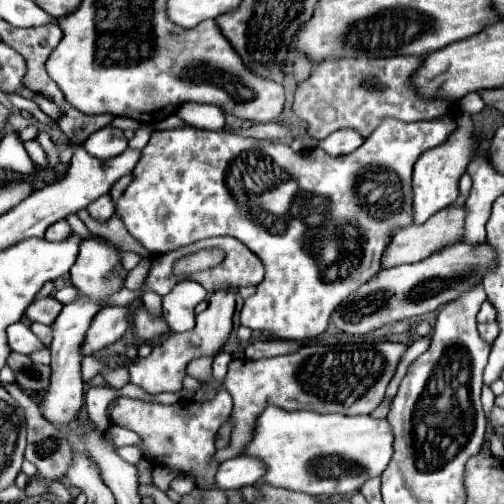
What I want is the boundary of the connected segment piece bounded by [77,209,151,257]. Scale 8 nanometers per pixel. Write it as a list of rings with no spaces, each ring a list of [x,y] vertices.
[[[81,209],[79,213],[79,219],[87,225],[87,229],[93,233],[93,235],[101,235],[101,237],[105,237],[105,239],[109,239],[111,243],[115,243],[119,249],[123,249],[123,251],[135,251],[135,253],[139,253],[141,257],[151,257],[151,253],[145,249],[145,247],[141,247],[141,243],[137,243],[127,231],[125,231],[125,227],[123,227],[123,223],[121,223],[121,219],[117,217],[117,215],[113,215],[109,221],[95,221],[95,219],[91,219],[91,215],[85,211],[85,209]]]

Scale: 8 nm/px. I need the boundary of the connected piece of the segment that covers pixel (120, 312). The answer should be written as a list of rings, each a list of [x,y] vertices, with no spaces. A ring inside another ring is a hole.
[[[105,307],[99,311],[87,331],[85,343],[83,343],[83,355],[95,355],[113,341],[121,339],[123,333],[131,327],[131,307]]]

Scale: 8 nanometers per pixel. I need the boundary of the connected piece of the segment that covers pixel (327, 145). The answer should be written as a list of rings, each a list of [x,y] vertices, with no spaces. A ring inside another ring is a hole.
[[[341,129],[341,131],[335,131],[333,135],[325,137],[325,139],[319,143],[319,147],[321,147],[325,153],[337,157],[337,155],[353,153],[357,147],[363,145],[363,141],[365,141],[365,139],[363,139],[357,131],[353,131],[353,129]]]

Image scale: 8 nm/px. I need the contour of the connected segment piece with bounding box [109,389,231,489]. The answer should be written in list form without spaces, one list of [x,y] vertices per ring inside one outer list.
[[[221,389],[215,395],[215,399],[207,403],[191,401],[191,403],[173,403],[173,405],[119,397],[115,399],[109,415],[115,425],[135,431],[141,437],[141,443],[137,447],[143,457],[155,463],[171,461],[167,463],[167,467],[175,467],[181,473],[191,475],[197,487],[217,489],[215,473],[219,465],[213,461],[213,455],[217,451],[215,435],[231,415],[231,395],[227,391]]]

